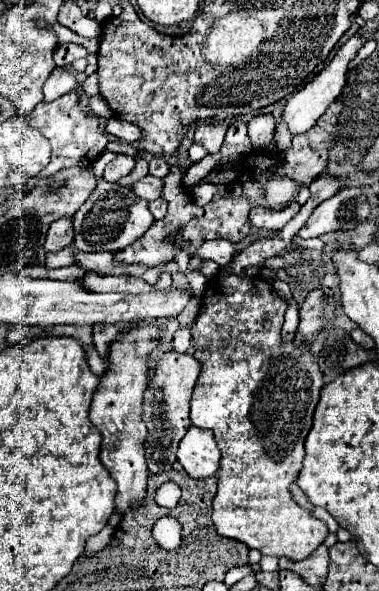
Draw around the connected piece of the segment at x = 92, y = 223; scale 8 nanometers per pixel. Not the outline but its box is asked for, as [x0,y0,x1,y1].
[75,179,153,251]

